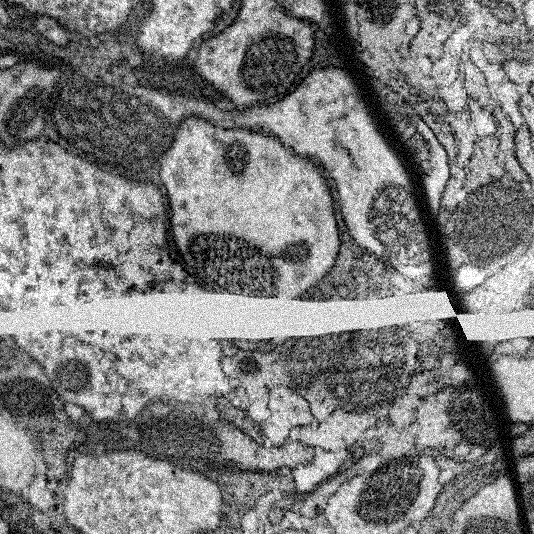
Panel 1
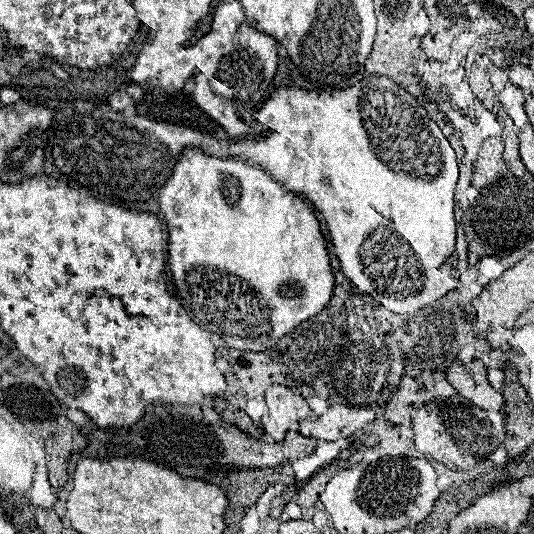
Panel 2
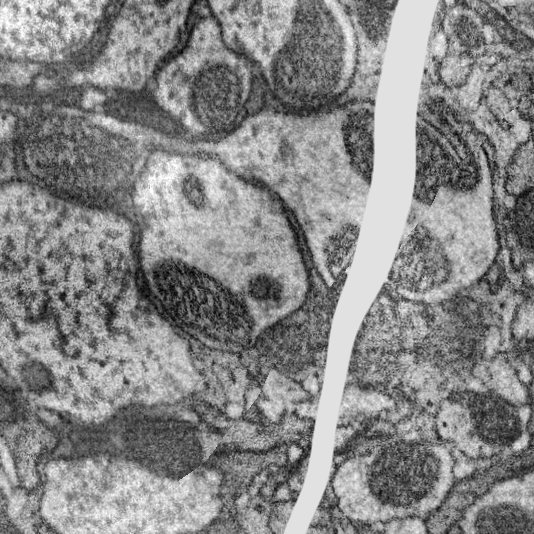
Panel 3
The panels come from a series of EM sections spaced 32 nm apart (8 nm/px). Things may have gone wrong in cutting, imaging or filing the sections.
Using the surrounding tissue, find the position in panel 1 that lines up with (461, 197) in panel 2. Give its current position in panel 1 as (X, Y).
(451, 201)

